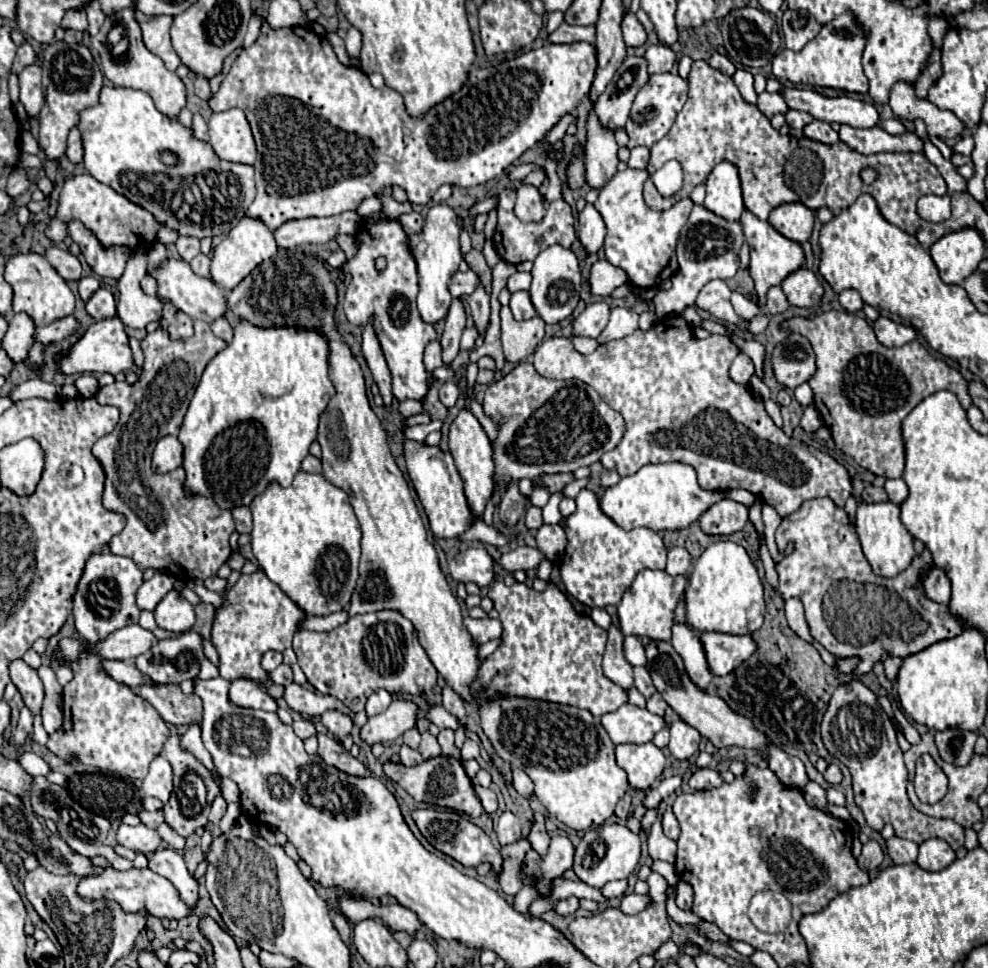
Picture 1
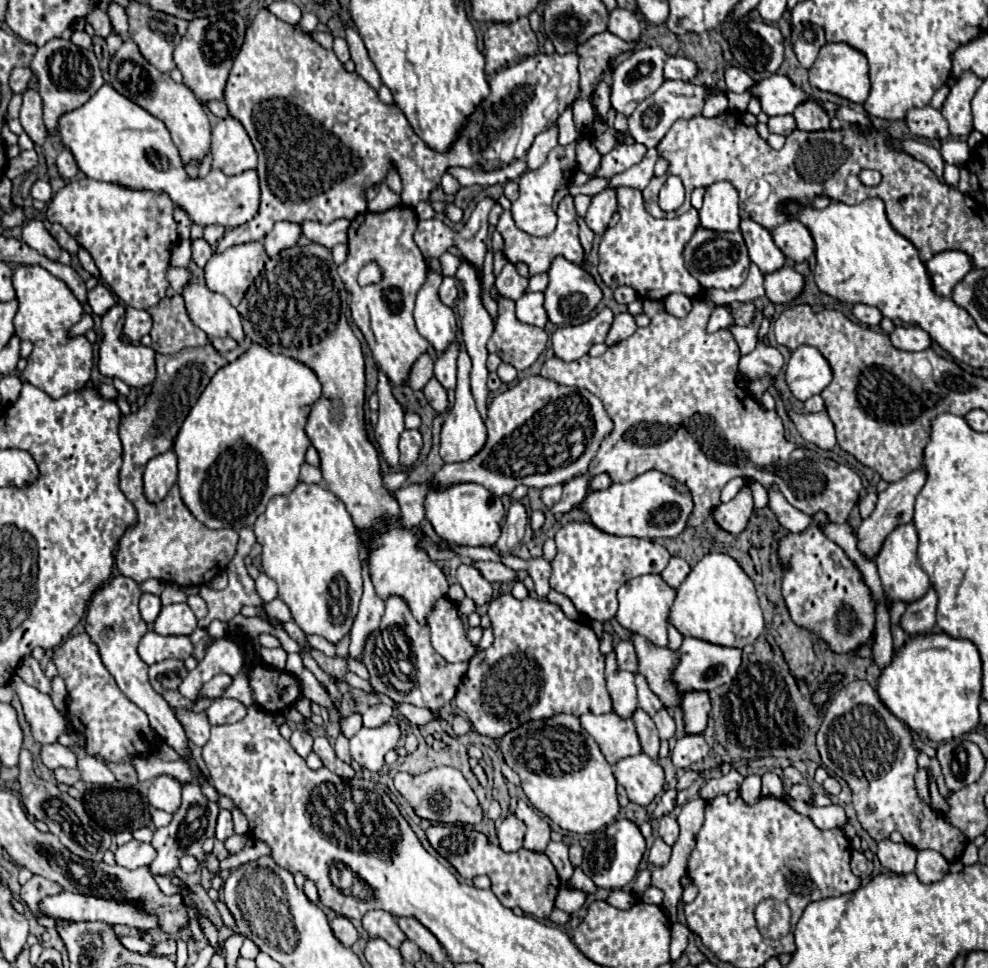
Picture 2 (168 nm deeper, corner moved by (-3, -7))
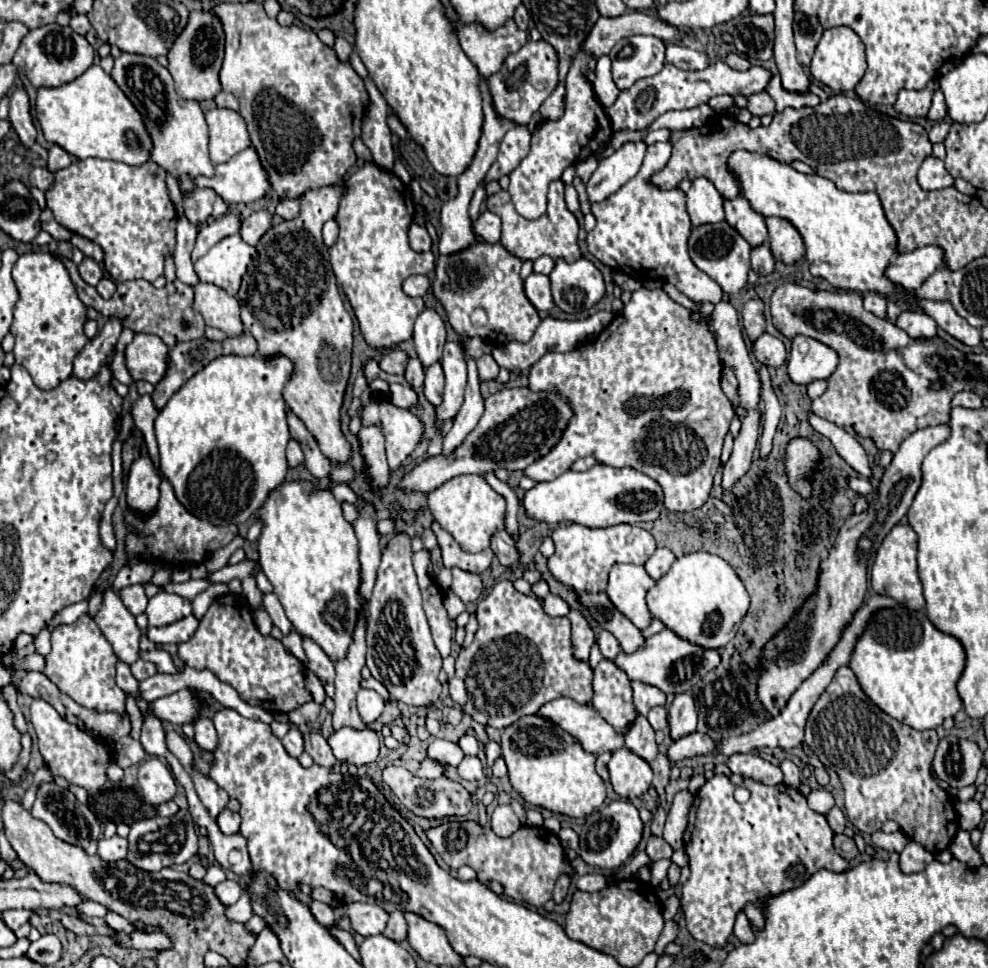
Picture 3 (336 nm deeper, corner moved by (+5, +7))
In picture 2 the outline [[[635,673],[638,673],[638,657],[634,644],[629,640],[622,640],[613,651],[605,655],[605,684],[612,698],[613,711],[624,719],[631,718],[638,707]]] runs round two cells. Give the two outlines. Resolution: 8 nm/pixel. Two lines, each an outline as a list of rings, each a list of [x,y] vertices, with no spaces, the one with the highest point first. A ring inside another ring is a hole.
[[[622,640],[613,649],[617,660],[617,667],[621,668],[621,671],[628,671],[638,673],[638,657],[634,644],[629,640]]]
[[[614,651],[605,655],[605,684],[612,698],[613,711],[621,718],[631,718],[638,707],[635,673],[617,667]]]

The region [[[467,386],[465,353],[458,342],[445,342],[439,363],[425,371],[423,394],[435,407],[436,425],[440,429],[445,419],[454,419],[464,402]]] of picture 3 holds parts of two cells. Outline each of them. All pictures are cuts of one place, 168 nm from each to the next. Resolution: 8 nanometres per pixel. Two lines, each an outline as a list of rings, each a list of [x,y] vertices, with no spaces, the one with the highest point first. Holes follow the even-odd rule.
[[[445,342],[443,355],[439,360],[445,377],[443,401],[435,407],[436,425],[440,429],[445,419],[454,419],[464,402],[467,386],[467,363],[465,353],[458,342]]]
[[[439,363],[433,364],[426,369],[422,389],[426,400],[433,407],[440,406],[443,401],[443,391],[445,390],[445,377],[443,368]]]

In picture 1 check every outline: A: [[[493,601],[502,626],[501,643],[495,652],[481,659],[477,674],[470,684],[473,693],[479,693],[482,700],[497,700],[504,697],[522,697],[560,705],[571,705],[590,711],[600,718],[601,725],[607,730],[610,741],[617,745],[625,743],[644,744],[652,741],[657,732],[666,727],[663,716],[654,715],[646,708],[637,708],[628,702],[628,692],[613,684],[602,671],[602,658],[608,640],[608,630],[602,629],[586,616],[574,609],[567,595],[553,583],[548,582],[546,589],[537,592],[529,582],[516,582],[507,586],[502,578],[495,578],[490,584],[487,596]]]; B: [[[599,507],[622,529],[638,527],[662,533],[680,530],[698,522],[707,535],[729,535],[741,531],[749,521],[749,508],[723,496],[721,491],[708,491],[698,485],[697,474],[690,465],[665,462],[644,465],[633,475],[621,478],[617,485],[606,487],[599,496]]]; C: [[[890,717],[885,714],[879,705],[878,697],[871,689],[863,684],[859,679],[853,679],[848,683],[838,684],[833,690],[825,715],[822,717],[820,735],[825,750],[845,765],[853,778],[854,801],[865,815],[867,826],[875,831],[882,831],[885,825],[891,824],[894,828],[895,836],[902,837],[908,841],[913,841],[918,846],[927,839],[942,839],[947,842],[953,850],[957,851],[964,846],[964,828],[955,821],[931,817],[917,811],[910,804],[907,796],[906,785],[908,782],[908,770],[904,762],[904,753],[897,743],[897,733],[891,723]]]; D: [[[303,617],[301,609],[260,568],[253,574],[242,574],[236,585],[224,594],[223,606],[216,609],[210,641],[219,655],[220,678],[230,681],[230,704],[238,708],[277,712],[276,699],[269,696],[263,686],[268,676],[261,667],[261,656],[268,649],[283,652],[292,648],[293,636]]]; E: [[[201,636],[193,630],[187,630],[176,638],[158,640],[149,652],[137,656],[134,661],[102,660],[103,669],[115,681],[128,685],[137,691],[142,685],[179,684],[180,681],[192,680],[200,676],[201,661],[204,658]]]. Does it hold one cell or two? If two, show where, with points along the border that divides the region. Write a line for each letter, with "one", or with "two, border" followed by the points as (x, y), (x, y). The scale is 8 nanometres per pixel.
A: two, border (628, 702), (624, 702), (617, 708), (605, 712), (600, 718)
B: two, border (724, 498), (714, 502), (697, 519), (698, 521)
C: one
D: two, border (230, 681), (236, 678), (251, 679), (264, 688)
E: two, border (134, 661), (133, 664), (139, 670), (160, 683)

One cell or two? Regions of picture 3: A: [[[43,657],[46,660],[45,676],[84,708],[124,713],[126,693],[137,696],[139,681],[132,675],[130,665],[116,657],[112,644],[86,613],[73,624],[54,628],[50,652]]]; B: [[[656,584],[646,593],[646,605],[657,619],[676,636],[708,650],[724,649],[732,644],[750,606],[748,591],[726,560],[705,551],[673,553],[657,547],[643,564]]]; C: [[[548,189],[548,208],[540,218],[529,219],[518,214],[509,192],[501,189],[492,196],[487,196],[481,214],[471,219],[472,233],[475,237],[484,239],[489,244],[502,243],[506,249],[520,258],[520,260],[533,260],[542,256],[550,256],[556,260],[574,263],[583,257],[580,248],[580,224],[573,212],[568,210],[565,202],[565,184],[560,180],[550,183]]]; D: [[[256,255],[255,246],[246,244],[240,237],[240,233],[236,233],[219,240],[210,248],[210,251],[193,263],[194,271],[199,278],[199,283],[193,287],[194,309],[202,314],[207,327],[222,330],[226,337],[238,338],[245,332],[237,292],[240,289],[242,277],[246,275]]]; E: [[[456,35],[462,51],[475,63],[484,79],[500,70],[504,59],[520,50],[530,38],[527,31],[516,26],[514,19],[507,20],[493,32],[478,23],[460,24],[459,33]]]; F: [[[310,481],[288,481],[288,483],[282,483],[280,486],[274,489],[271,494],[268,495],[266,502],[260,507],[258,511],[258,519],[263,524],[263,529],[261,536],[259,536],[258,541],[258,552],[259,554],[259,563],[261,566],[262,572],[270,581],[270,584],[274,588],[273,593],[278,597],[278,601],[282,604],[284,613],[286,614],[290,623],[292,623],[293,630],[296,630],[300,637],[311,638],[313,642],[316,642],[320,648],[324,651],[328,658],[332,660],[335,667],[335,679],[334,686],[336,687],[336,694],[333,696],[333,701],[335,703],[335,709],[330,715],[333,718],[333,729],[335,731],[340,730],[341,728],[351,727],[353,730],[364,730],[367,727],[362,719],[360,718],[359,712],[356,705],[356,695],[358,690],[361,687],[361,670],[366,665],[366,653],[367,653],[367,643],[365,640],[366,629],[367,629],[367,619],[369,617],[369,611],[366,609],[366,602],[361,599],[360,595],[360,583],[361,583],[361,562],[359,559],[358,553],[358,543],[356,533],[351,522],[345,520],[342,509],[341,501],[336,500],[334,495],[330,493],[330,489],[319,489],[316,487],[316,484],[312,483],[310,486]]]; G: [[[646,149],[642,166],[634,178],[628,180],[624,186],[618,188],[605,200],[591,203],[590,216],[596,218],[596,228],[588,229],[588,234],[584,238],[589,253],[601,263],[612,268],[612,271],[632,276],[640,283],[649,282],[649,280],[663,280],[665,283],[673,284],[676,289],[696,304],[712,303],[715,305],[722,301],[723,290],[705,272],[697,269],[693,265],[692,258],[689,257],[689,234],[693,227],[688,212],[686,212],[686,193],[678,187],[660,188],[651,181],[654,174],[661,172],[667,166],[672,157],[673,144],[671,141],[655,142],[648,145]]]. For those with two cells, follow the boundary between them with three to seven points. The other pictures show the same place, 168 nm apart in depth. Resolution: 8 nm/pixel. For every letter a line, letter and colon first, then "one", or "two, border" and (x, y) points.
A: two, border (118, 659), (114, 667), (114, 680), (125, 693)
B: two, border (677, 556), (669, 568), (656, 581)
C: two, border (484, 209), (492, 211), (499, 217), (500, 240)
D: two, border (199, 282), (213, 283), (236, 297)
E: one
F: two, border (365, 620), (362, 618), (356, 624), (352, 632), (352, 642), (347, 652), (334, 663)
G: one

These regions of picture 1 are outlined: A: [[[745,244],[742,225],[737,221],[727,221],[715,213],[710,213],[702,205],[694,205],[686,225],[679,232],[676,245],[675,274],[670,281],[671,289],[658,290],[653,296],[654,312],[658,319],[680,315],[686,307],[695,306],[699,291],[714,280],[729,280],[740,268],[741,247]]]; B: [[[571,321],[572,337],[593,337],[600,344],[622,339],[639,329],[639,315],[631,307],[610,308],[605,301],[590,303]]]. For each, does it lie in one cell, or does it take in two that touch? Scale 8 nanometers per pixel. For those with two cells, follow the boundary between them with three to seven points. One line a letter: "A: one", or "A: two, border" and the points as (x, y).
A: one
B: two, border (610, 308), (607, 323), (596, 338)

